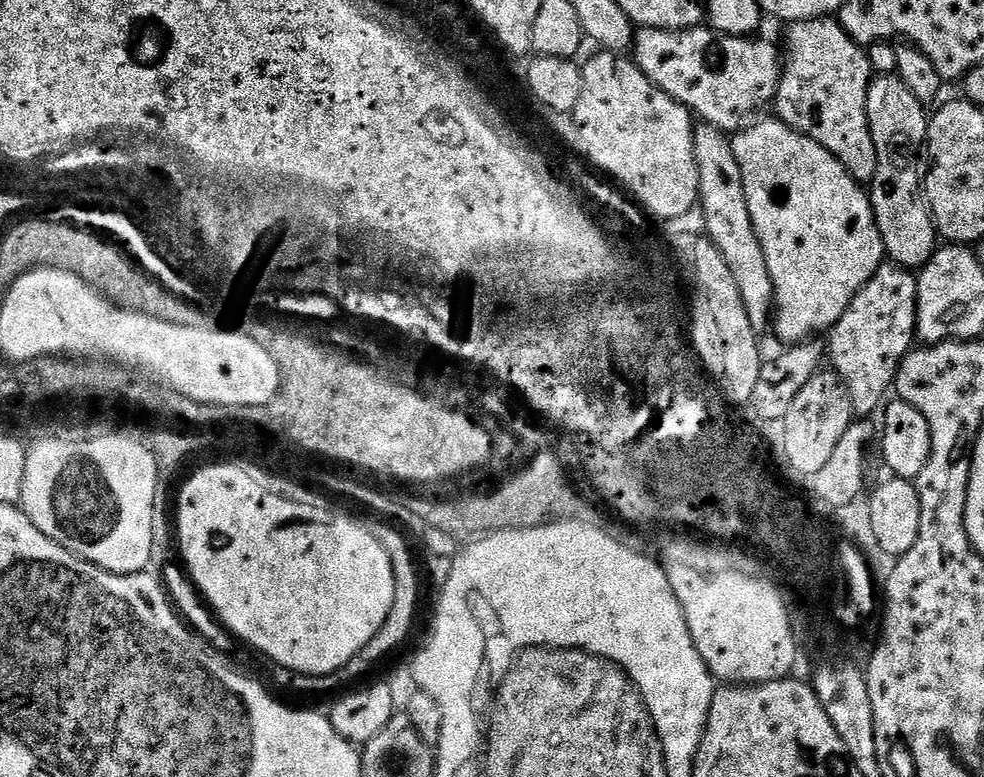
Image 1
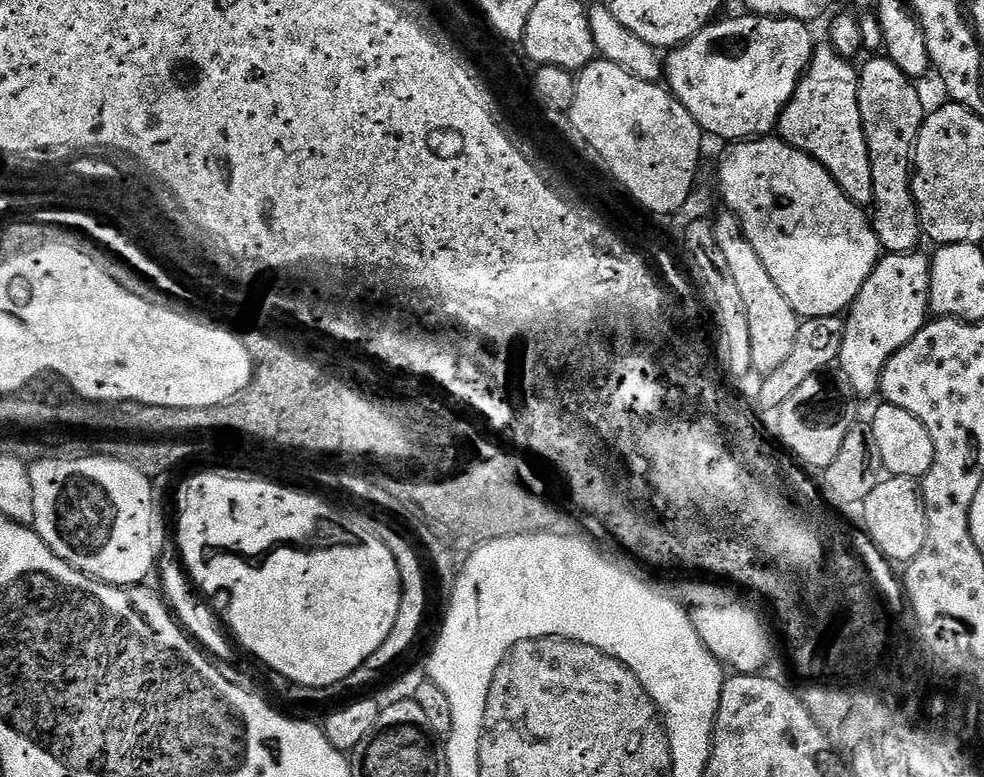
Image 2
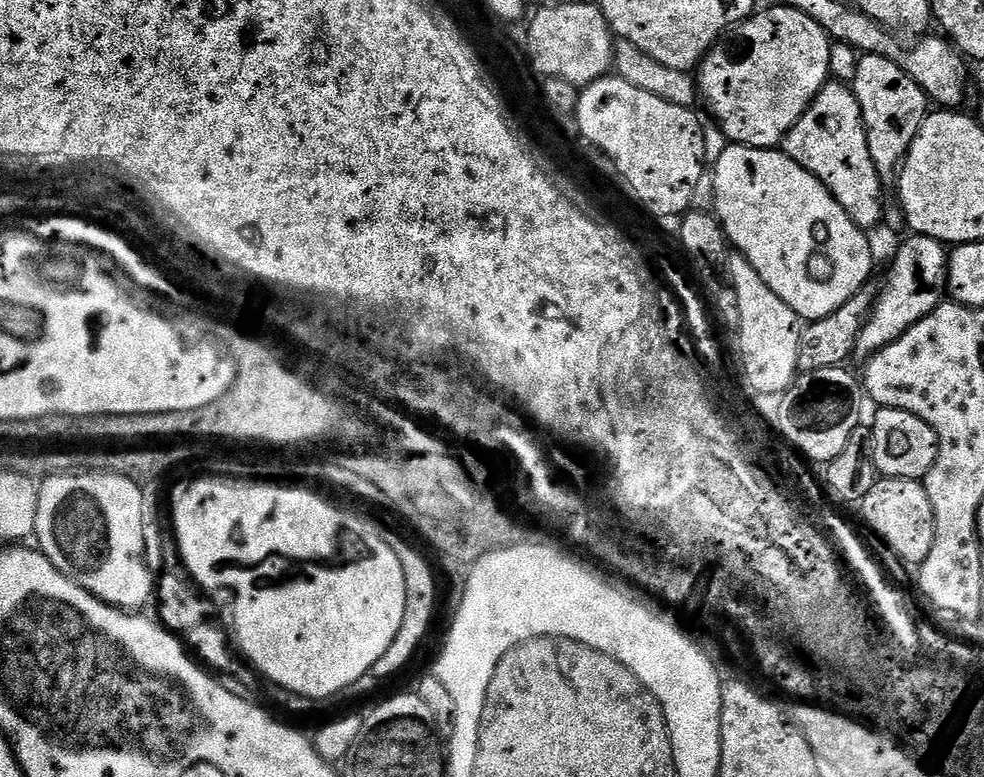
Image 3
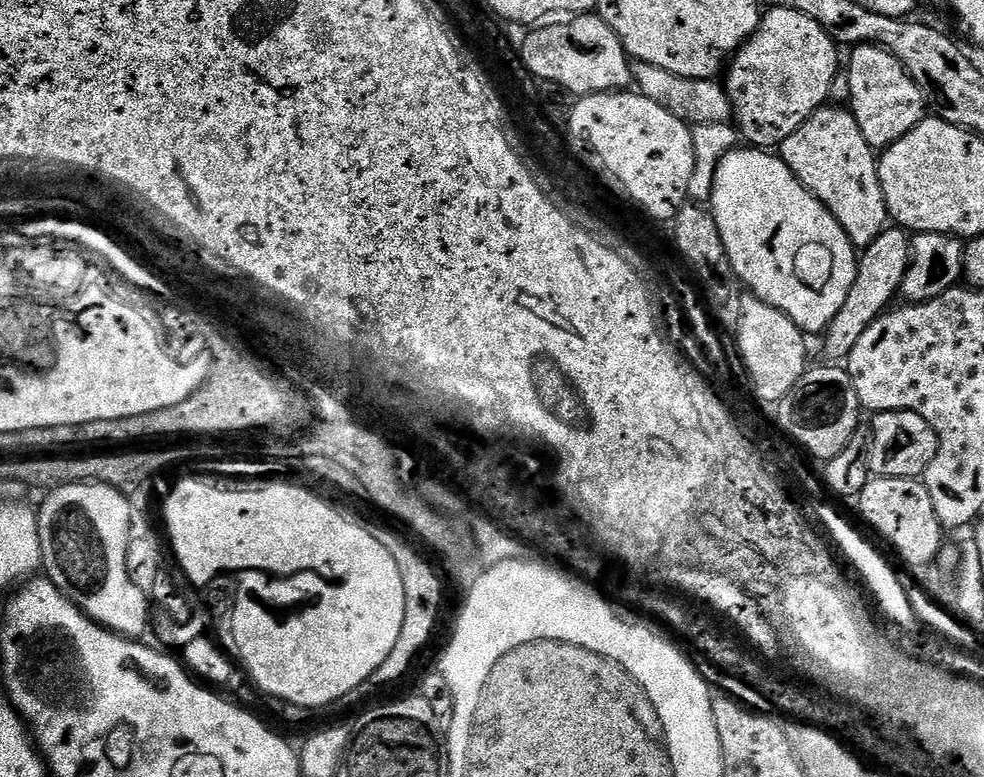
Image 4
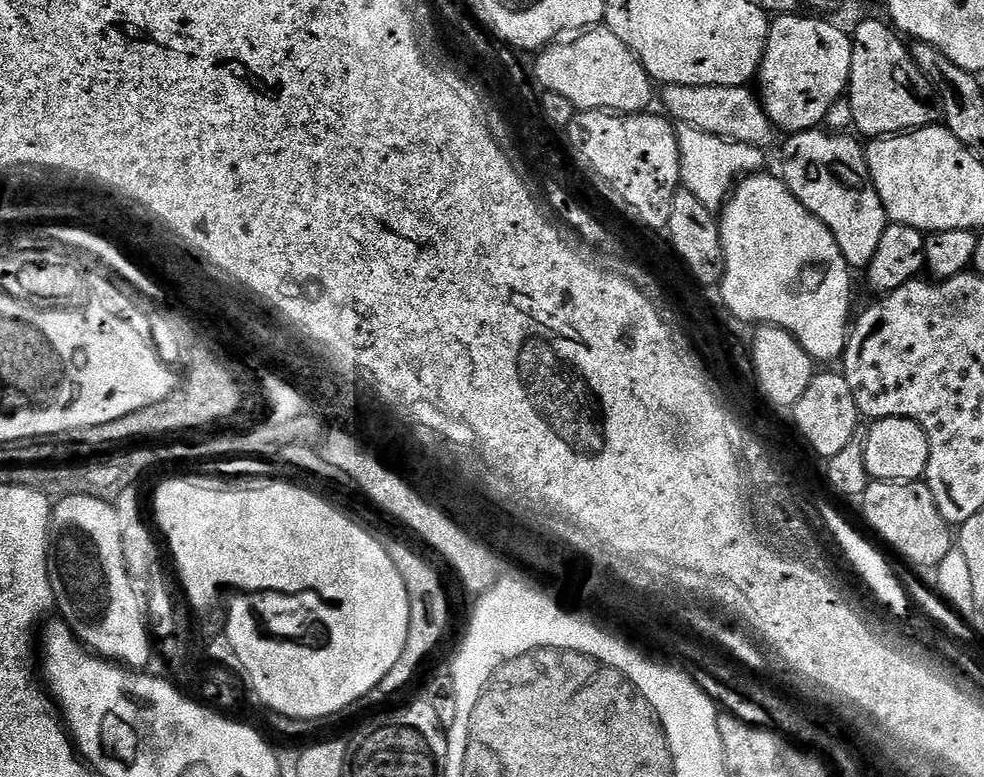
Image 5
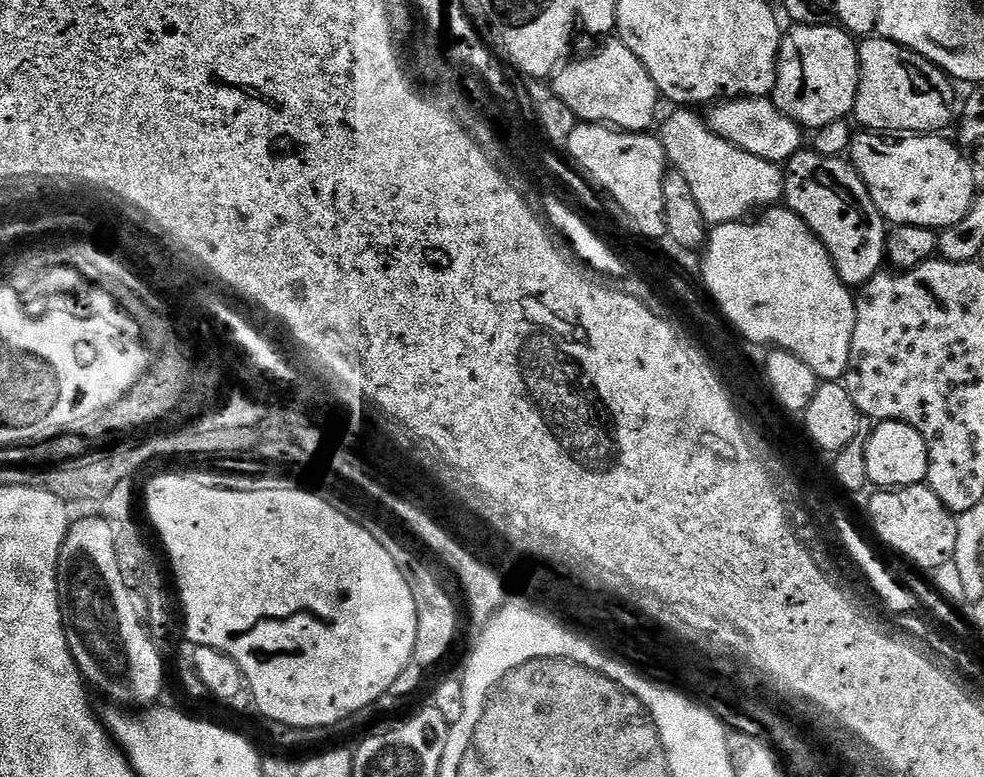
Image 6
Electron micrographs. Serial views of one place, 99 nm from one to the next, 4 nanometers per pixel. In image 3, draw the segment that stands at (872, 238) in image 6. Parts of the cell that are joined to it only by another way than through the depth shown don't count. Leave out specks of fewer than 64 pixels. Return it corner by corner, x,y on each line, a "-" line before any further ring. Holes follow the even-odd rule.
829,82
814,98
798,122
786,134
782,150
798,166
810,170
830,190
830,194
846,210
858,225
872,230
881,223
886,201
878,170
874,170
874,158
870,158
870,146
866,142
866,130
862,122
862,110
851,87
844,82

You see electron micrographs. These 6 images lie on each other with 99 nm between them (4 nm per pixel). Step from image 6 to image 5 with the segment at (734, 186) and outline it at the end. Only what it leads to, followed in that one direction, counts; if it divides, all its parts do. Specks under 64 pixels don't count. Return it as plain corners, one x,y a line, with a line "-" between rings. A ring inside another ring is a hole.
684,126
676,133
678,138
678,150
680,151
680,178
686,185
686,191
694,194
702,202
702,206
713,210
723,209
734,185
745,174
756,174
761,171
764,164
765,153
761,149
750,146
749,144
734,144
723,140
720,136
706,134
702,130

